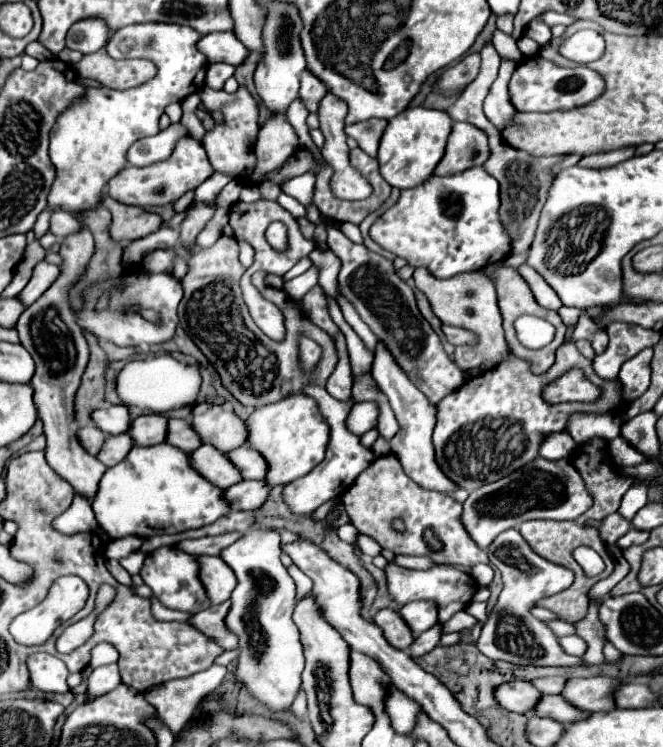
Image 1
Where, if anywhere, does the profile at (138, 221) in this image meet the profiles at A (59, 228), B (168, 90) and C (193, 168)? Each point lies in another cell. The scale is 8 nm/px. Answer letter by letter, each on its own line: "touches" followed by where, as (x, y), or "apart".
A: apart
B: touches (102, 199)
C: touches (129, 204)

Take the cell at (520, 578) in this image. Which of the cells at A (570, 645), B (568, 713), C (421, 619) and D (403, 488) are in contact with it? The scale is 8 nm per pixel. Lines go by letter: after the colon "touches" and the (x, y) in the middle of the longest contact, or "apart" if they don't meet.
A: touches (565, 651)
B: apart
C: apart
D: touches (488, 555)

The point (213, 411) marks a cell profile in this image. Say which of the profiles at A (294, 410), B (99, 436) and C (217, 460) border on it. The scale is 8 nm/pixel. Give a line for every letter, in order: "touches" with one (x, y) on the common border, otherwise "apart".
A: touches (248, 431)
B: apart
C: touches (215, 447)

